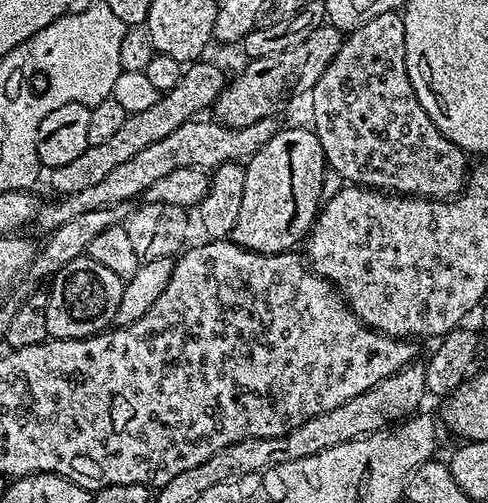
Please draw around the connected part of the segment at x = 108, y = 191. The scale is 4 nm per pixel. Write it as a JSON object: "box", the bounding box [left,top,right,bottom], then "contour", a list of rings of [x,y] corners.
{"box":[35,116,279,236],"contour":[[[201,116],[196,120],[187,121],[169,136],[165,136],[163,140],[158,140],[155,144],[150,144],[141,152],[136,153],[131,168],[134,168],[139,180],[118,180],[120,173],[116,171],[104,181],[98,181],[96,186],[90,185],[78,194],[54,197],[54,202],[49,202],[46,206],[45,203],[38,205],[35,225],[37,224],[42,230],[42,235],[48,236],[67,220],[75,220],[75,216],[96,210],[109,210],[120,202],[131,201],[132,198],[140,199],[145,190],[151,188],[151,184],[155,184],[155,180],[167,176],[167,172],[175,172],[175,168],[199,166],[202,170],[209,172],[224,162],[248,160],[255,152],[259,152],[263,144],[267,144],[267,140],[271,140],[271,136],[275,136],[279,129],[276,117],[256,120],[255,124],[241,128],[227,127],[222,122],[206,118]]]}

